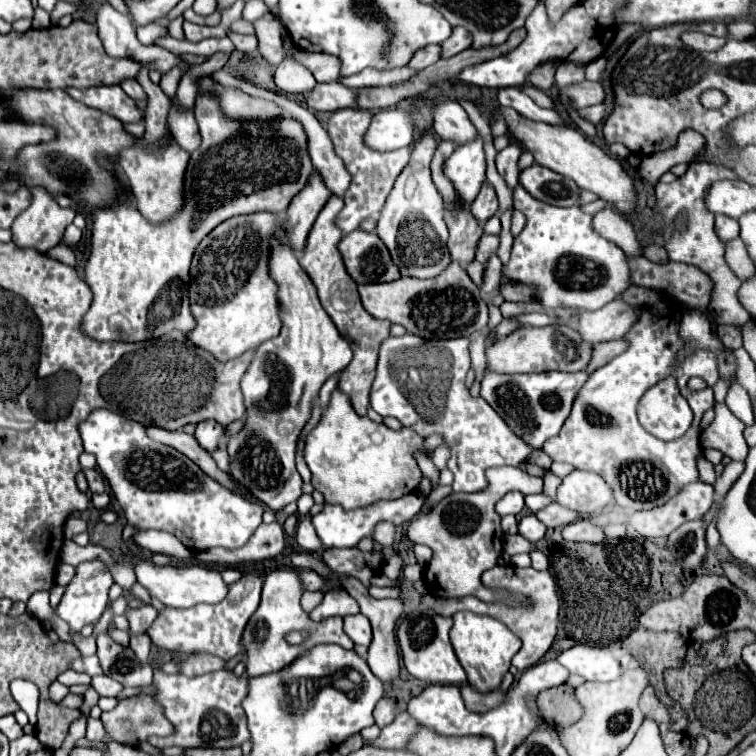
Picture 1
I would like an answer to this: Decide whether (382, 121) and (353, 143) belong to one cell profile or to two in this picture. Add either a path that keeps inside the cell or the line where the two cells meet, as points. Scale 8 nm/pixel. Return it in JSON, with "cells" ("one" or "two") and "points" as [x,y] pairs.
{"cells":"two","points":[[373,112],[371,123],[364,133],[363,142],[372,151],[388,152]]}

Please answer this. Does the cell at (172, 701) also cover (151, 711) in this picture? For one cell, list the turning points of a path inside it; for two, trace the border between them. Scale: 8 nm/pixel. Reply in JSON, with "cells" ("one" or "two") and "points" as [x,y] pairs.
{"cells":"two","points":[[148,741],[150,737],[170,736],[174,730],[170,719],[164,715],[163,705],[158,703],[153,697]]}

